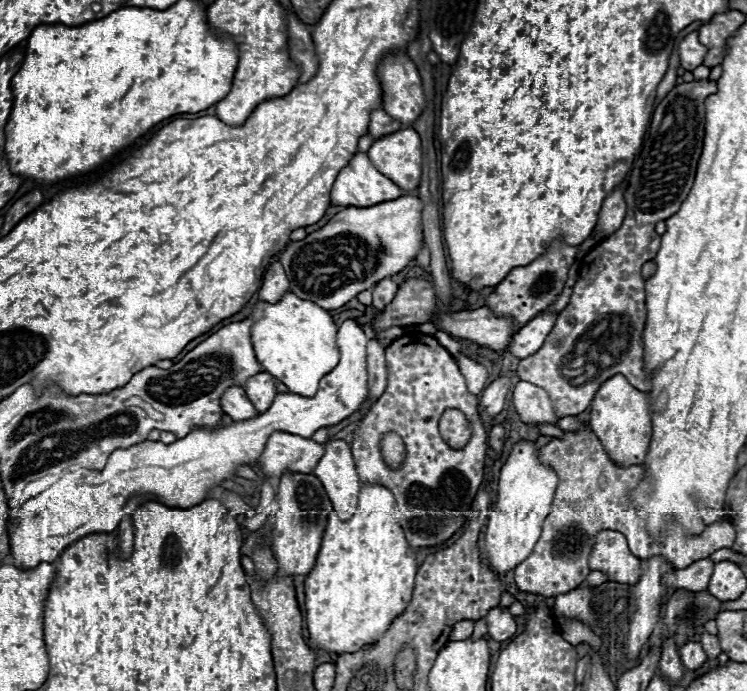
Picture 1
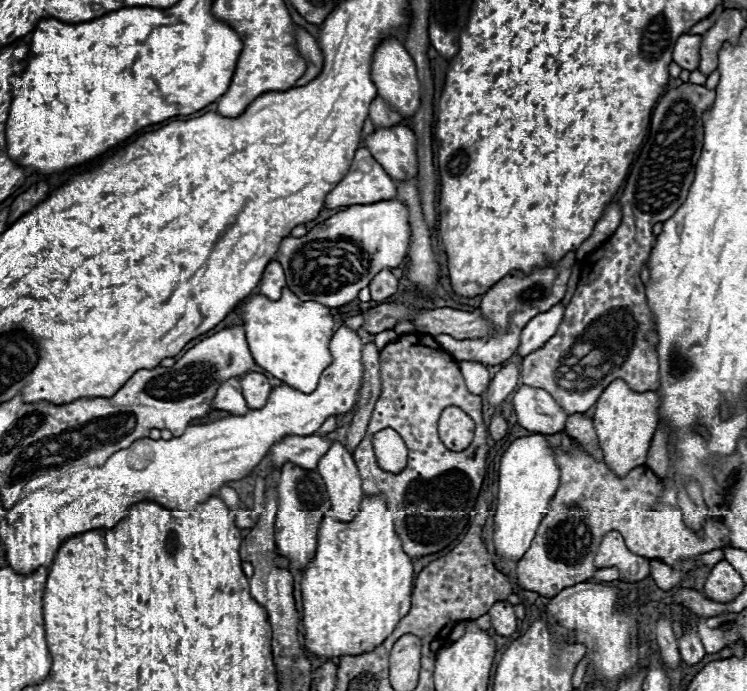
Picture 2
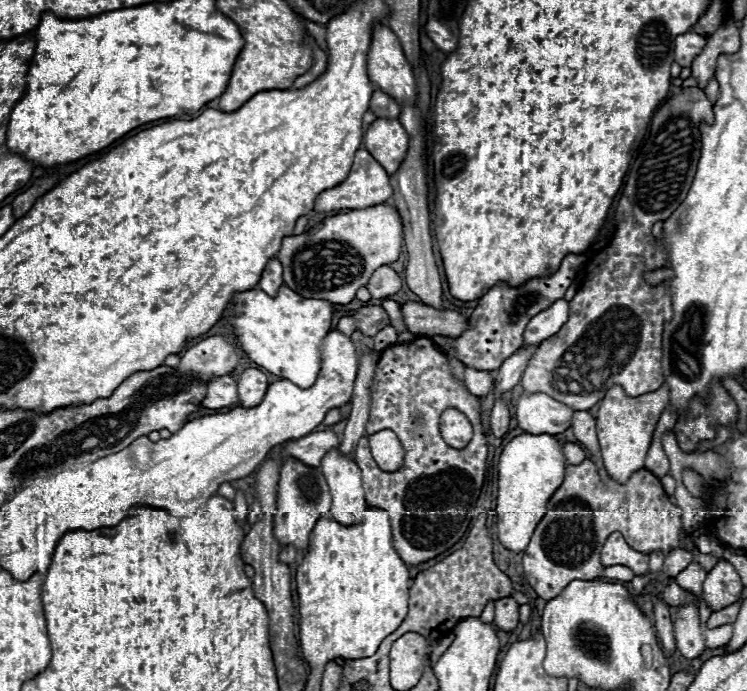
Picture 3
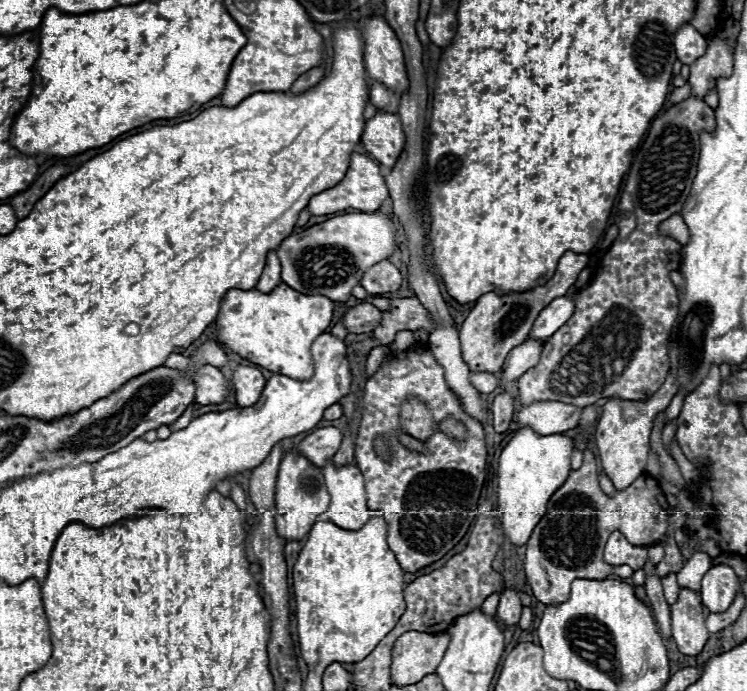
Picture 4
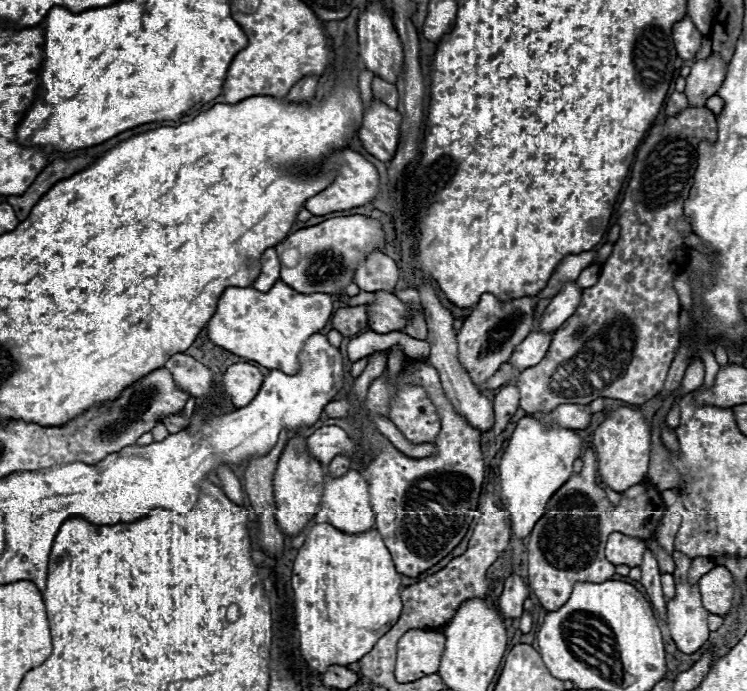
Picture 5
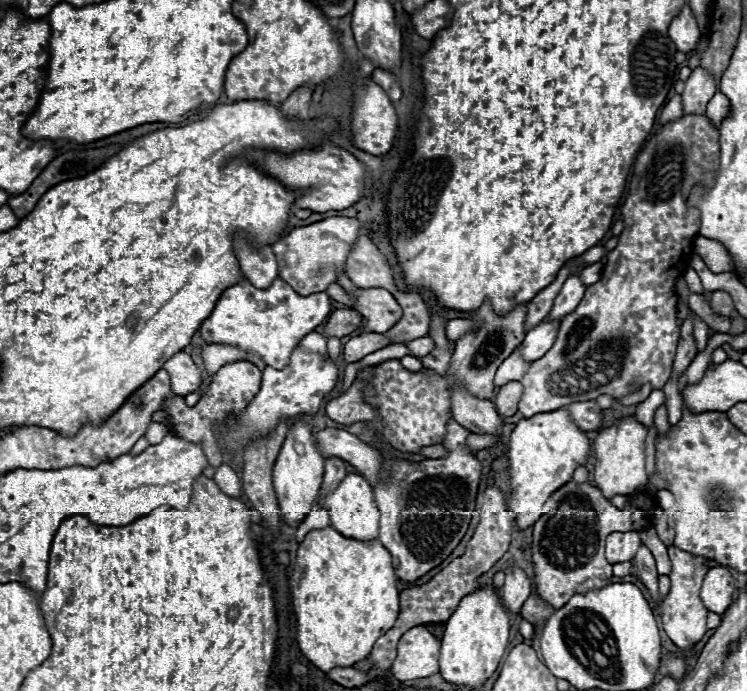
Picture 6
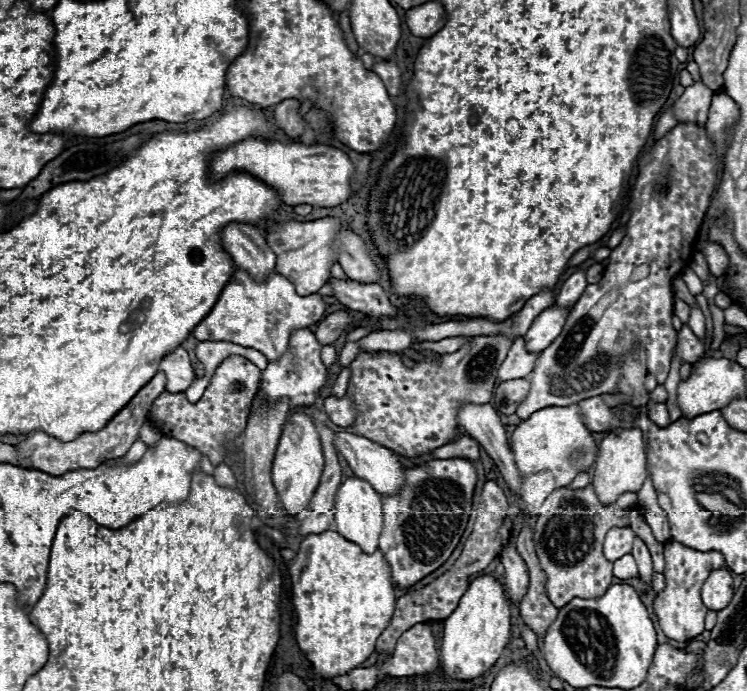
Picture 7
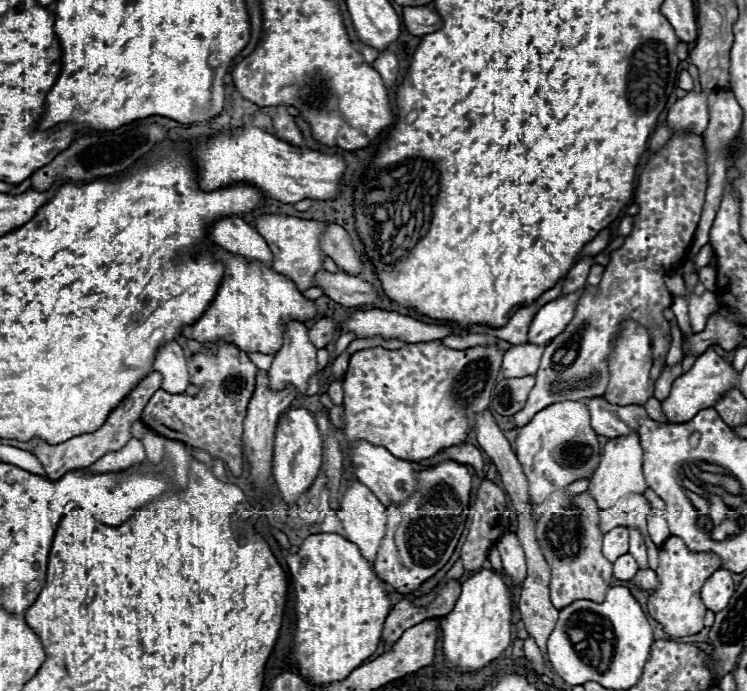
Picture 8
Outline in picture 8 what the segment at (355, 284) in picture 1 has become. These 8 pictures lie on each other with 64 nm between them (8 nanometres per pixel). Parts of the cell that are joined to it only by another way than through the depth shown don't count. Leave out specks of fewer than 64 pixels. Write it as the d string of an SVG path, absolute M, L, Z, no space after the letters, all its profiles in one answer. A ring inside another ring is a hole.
M260 214L254 220L254 228L272 250L272 270L294 280L300 290L312 288L314 274L322 270L322 260L324 260L324 252L318 246L318 238L324 230L324 224L314 220L300 220L294 216L282 216L282 214Z

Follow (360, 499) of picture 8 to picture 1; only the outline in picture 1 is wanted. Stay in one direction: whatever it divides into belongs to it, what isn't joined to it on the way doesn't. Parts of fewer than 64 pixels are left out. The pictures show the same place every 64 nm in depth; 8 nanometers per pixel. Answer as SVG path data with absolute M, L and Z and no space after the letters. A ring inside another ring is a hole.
M330 440L326 444L326 454L314 468L314 474L324 484L334 514L344 520L350 518L356 512L358 494L362 488L350 446L344 440Z

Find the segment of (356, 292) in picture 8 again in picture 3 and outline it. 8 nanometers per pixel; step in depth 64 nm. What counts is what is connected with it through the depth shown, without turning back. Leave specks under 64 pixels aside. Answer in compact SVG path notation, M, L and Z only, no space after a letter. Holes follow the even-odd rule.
M414 300L402 302L400 310L402 310L404 326L416 336L432 338L436 334L448 334L458 338L468 326L468 318L462 318L458 312L434 310ZM388 324L384 330L380 330L376 336L374 336L374 348L376 350L384 350L388 346L396 344L396 330L392 324Z

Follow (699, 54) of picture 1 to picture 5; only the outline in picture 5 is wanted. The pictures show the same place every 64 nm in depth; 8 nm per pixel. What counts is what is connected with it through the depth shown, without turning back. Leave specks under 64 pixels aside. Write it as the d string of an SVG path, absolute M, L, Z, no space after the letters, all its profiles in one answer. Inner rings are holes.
M684 16L680 22L676 22L672 26L672 38L674 38L674 46L678 50L678 56L686 62L690 62L702 42L702 34L696 30L696 26L692 24L692 20L688 16Z

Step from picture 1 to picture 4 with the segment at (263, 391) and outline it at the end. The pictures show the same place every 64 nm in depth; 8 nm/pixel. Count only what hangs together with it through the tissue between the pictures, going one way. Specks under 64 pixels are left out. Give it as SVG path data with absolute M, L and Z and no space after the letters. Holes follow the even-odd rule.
M238 366L232 370L230 384L236 396L238 406L252 406L258 402L262 388L266 384L266 378L258 368L252 366Z

